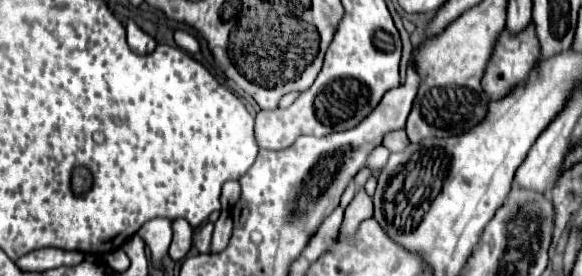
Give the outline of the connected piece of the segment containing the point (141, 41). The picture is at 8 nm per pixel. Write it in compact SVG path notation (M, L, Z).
M133 19L127 21L127 43L137 53L151 53L157 45L157 41L149 33L139 29Z

